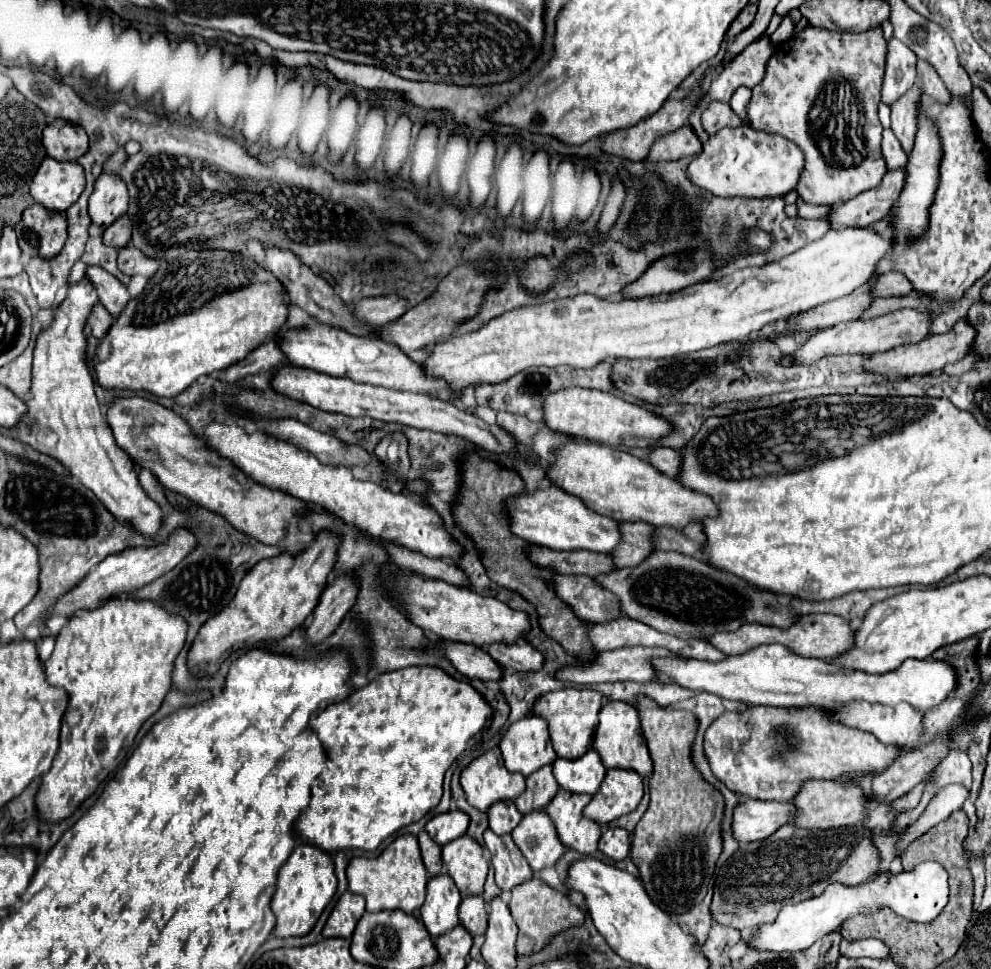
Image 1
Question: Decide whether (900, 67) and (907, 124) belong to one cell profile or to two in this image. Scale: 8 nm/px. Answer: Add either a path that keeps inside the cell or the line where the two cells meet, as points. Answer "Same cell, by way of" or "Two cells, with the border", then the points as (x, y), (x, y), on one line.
Two cells, with the border (890, 106), (899, 97), (901, 97), (902, 94), (905, 94), (906, 90), (909, 90), (910, 86), (913, 86), (914, 82), (917, 81)

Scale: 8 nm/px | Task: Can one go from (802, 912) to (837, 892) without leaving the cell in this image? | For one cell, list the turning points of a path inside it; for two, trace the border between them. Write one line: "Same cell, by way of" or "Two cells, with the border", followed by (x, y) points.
Same cell, by way of (821, 917)

